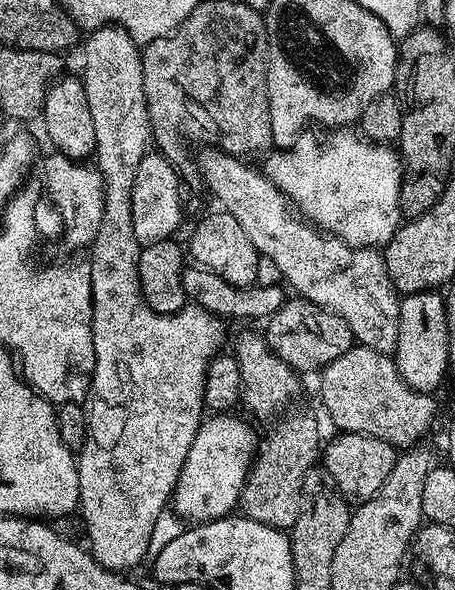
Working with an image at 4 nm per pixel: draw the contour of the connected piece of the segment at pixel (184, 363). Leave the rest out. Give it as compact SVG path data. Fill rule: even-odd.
M113 24L103 26L101 30L91 31L84 42L84 74L82 81L86 100L90 104L90 116L94 119L94 132L96 133L96 149L94 151L94 165L100 171L100 178L104 182L104 211L102 212L102 224L98 224L98 232L94 240L90 243L92 258L90 265L92 268L92 351L96 357L96 363L92 365L92 386L88 390L86 405L84 406L85 424L87 426L87 438L84 446L78 451L78 461L76 471L78 472L78 484L80 485L80 504L78 514L84 517L84 522L88 525L88 546L92 562L100 566L103 570L113 572L125 572L131 566L136 566L140 558L148 554L148 545L152 542L152 533L156 530L156 521L160 518L160 513L170 502L172 489L176 487L176 481L180 475L182 464L186 460L186 452L194 440L197 428L200 427L202 415L205 413L204 405L204 381L208 365L213 358L221 353L220 346L220 324L221 319L208 310L201 310L200 307L191 304L185 305L183 310L176 314L156 314L144 302L140 295L139 281L134 280L134 250L132 246L137 245L134 224L132 223L132 189L134 180L138 176L138 164L142 164L145 154L149 153L148 130L150 131L150 119L148 117L148 105L144 99L144 81L142 80L142 53L141 47L136 45L136 41L124 31L123 26Z

